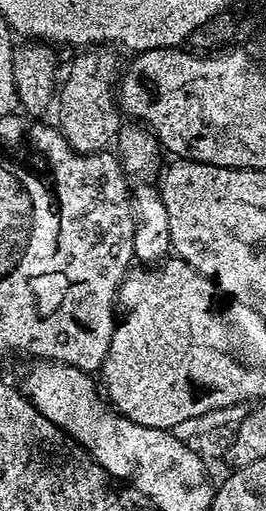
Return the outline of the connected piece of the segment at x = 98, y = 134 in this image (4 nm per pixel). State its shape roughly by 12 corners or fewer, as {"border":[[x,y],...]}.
{"border":[[111,47],[83,49],[56,94],[56,125],[96,154],[124,125]]}

